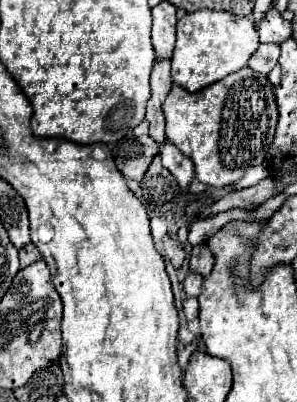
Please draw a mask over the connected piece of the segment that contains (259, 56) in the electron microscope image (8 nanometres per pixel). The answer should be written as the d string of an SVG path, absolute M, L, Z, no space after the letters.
M261 43L259 49L251 55L249 59L249 67L267 75L275 65L277 65L277 59L279 59L279 45L275 43Z

